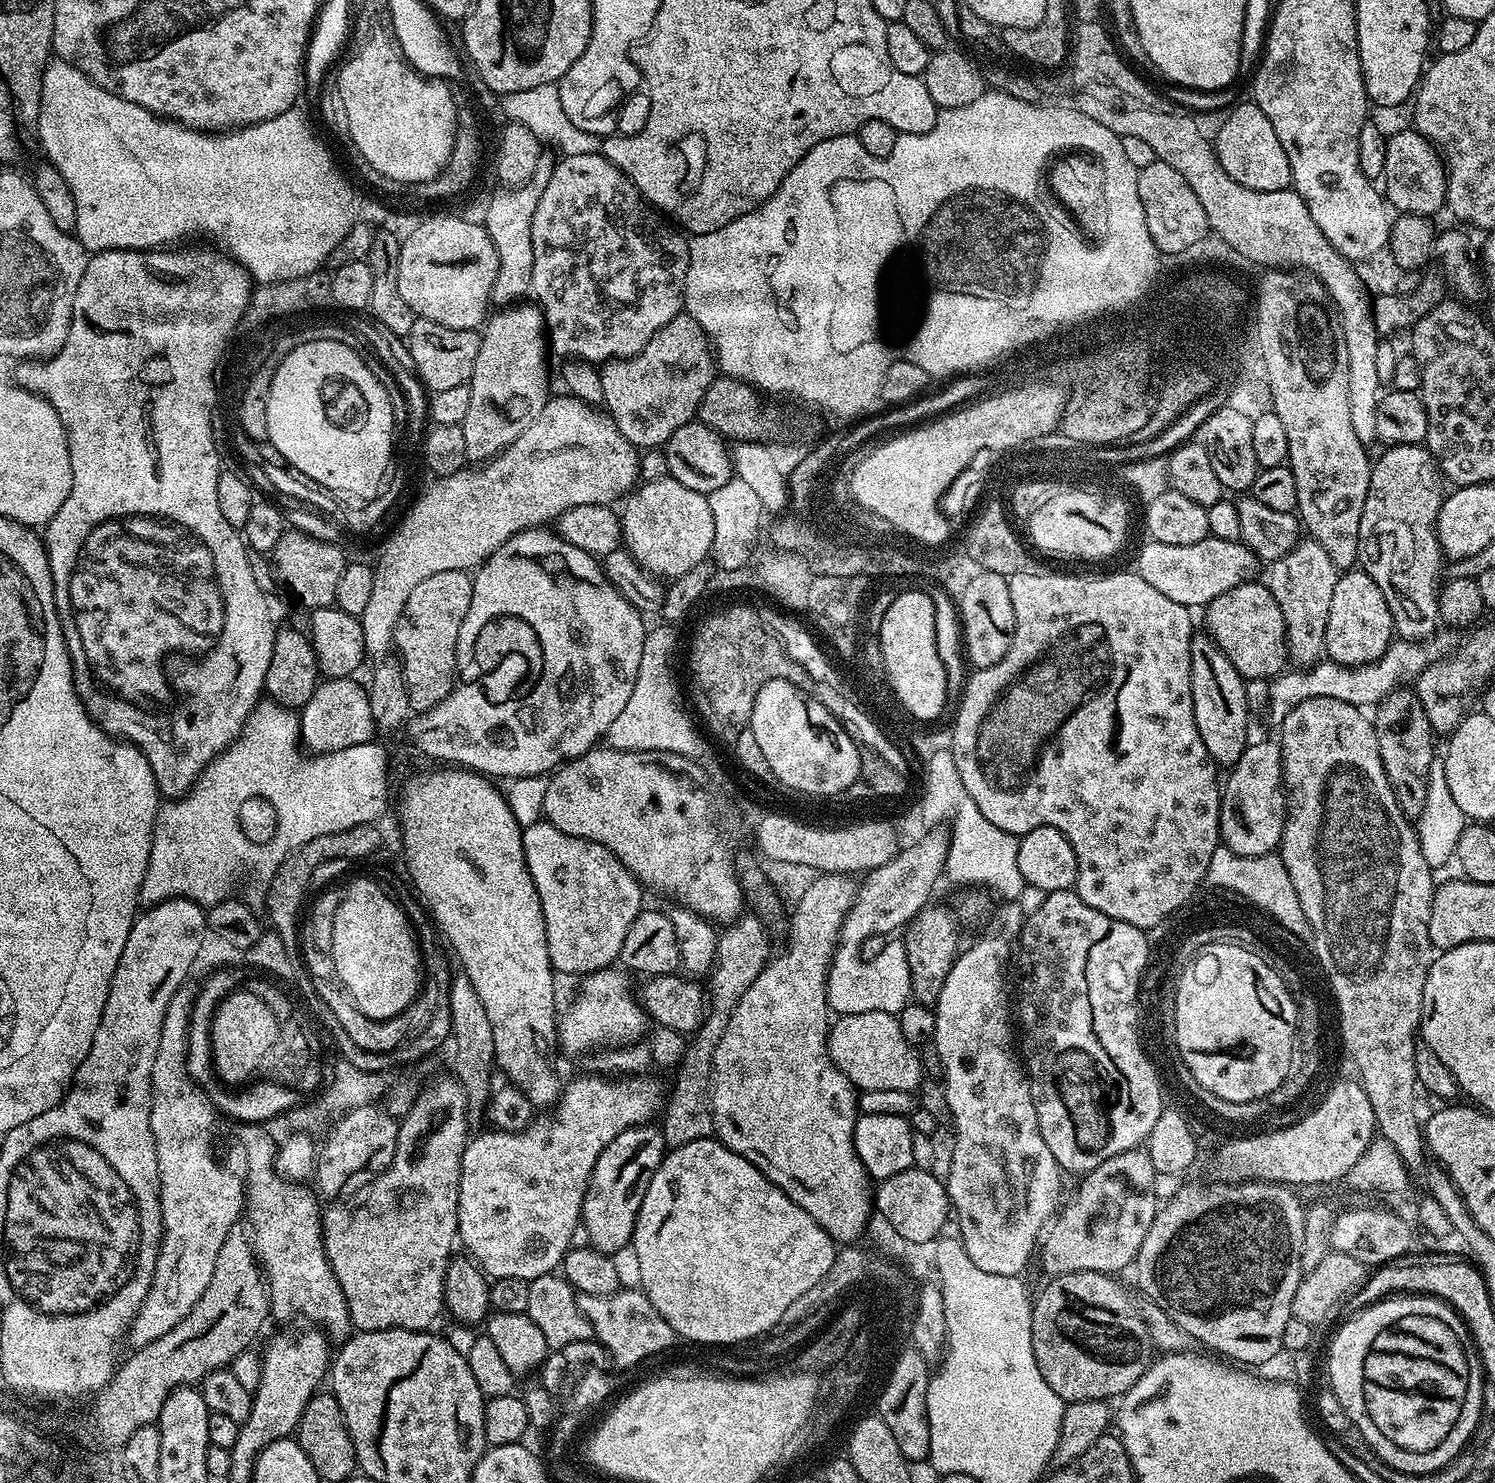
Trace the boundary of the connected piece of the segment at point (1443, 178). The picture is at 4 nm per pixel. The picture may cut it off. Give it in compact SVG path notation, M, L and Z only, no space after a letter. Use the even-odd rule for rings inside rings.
M1405 126L1401 132L1396 132L1393 136L1387 137L1382 195L1397 213L1409 212L1429 218L1435 217L1435 212L1439 208L1445 207L1444 194L1447 185L1448 173L1440 153L1436 151L1435 144L1432 144L1411 126Z

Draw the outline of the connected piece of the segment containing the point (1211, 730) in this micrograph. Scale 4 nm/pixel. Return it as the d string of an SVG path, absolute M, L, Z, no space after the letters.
M1207 634L1193 635L1190 646L1190 690L1194 702L1194 722L1206 746L1208 757L1217 766L1233 766L1250 743L1248 715L1250 709L1244 689L1245 679L1234 670L1226 654Z

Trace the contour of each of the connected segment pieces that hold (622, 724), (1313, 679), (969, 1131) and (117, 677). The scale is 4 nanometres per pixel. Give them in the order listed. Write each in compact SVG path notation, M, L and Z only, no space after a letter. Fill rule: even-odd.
M670 622L661 623L662 626L652 627L645 633L642 659L639 662L638 678L635 679L634 692L630 694L630 701L625 708L614 718L607 728L604 737L605 743L614 749L624 749L627 752L670 752L691 759L693 753L698 756L705 755L705 744L694 734L691 727L695 721L689 717L682 702L682 694L672 670L672 656L679 644L679 629Z
M1437 634L1425 641L1396 638L1384 651L1382 658L1357 668L1347 668L1345 664L1336 664L1324 658L1311 666L1300 666L1292 670L1296 672L1285 670L1270 683L1266 713L1268 712L1269 718L1273 720L1273 725L1279 726L1286 718L1286 714L1294 710L1294 706L1315 696L1338 698L1339 701L1352 704L1358 709L1367 709L1367 704L1375 706L1386 699L1392 691L1401 686L1411 685L1416 677L1422 674L1424 668L1440 657L1447 656L1453 647L1454 641L1443 634Z
M1016 902L999 905L1001 908L997 910L992 925L981 934L980 940L974 941L957 955L950 974L946 974L946 982L942 982L942 994L938 994L934 1005L934 1049L944 1071L944 1100L948 1103L952 1132L956 1135L952 1140L952 1161L948 1164L946 1187L954 1224L956 1220L960 1227L958 1243L978 1270L1003 1276L1020 1276L1023 1273L1028 1258L1034 1254L1032 1232L1028 1228L1043 1229L1053 1219L1061 1203L1062 1169L1038 1130L1032 1087L1028 1084L1017 1049L1016 1052L1012 1049L1014 1024L1008 1021L1010 996L1006 991L1006 969L1010 964L1010 946L1015 945L1026 915L1025 909L1020 909L1018 905Z
M131 250L97 252L89 259L82 282L78 282L70 330L62 350L47 358L21 359L14 376L15 383L21 388L54 406L68 435L72 489L70 494L66 494L66 502L58 506L58 514L48 520L42 539L52 575L60 633L72 659L76 692L84 709L102 731L127 740L142 750L146 762L150 762L150 770L154 770L156 788L164 798L179 798L187 794L204 767L219 752L226 752L240 736L248 716L255 710L264 692L266 670L270 670L274 638L278 631L278 624L272 621L272 608L248 561L249 549L241 533L232 528L226 518L222 518L222 509L218 507L220 473L216 471L216 452L210 448L208 436L210 385L207 374L210 362L216 360L216 351L224 345L224 336L228 336L232 320L240 316L244 296L248 296L248 280L244 280L244 272L240 272L240 268L232 268L228 260L217 256L192 256L192 252L188 252L188 256L145 256L143 252Z

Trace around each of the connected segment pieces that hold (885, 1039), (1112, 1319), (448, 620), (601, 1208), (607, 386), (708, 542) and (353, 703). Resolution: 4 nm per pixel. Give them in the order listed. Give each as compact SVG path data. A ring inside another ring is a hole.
M871 1012L870 1014L850 1014L840 1016L828 1030L828 1053L846 1074L853 1088L860 1092L870 1090L917 1091L924 1068L920 1065L917 1049L906 1038L902 1038L900 1021L891 1012Z
M1107 1272L1062 1274L1051 1277L1040 1297L1035 1297L1034 1358L1050 1390L1066 1402L1119 1398L1142 1378L1154 1359L1154 1345L1144 1319L1116 1280Z
M442 570L442 574L430 574L406 598L406 606L400 611L398 626L394 630L392 643L398 653L400 668L404 671L404 681L408 697L417 713L427 712L438 702L448 696L456 678L456 647L458 646L458 630L462 628L462 618L466 618L466 610L470 610L472 597L472 576L468 572L458 570Z
M646 1123L622 1130L622 1134L618 1134L602 1154L598 1154L598 1162L588 1177L580 1219L582 1232L588 1235L587 1243L599 1252L617 1254L632 1243L642 1198L646 1198L650 1178L654 1178L654 1170L658 1170L666 1155L664 1133L659 1127L652 1127L651 1123Z
M681 314L666 322L650 342L636 356L625 360L609 360L600 368L602 378L603 407L613 422L618 426L622 438L626 438L638 450L659 449L678 430L678 426L693 419L694 409L698 403L698 384L692 381L688 372L708 372L714 368L714 352L710 347L708 335L687 314Z
M667 475L654 481L643 481L624 502L624 512L619 513L622 544L646 573L656 578L675 578L709 559L714 538L714 518L705 493L690 490L690 486L682 486L682 482Z
M343 676L342 678L324 678L317 683L314 694L310 694L310 702L299 709L300 717L300 742L309 753L337 752L346 750L346 746L358 746L359 744L373 743L378 729L374 718L370 714L370 702L368 693L363 683L359 684L356 678Z

